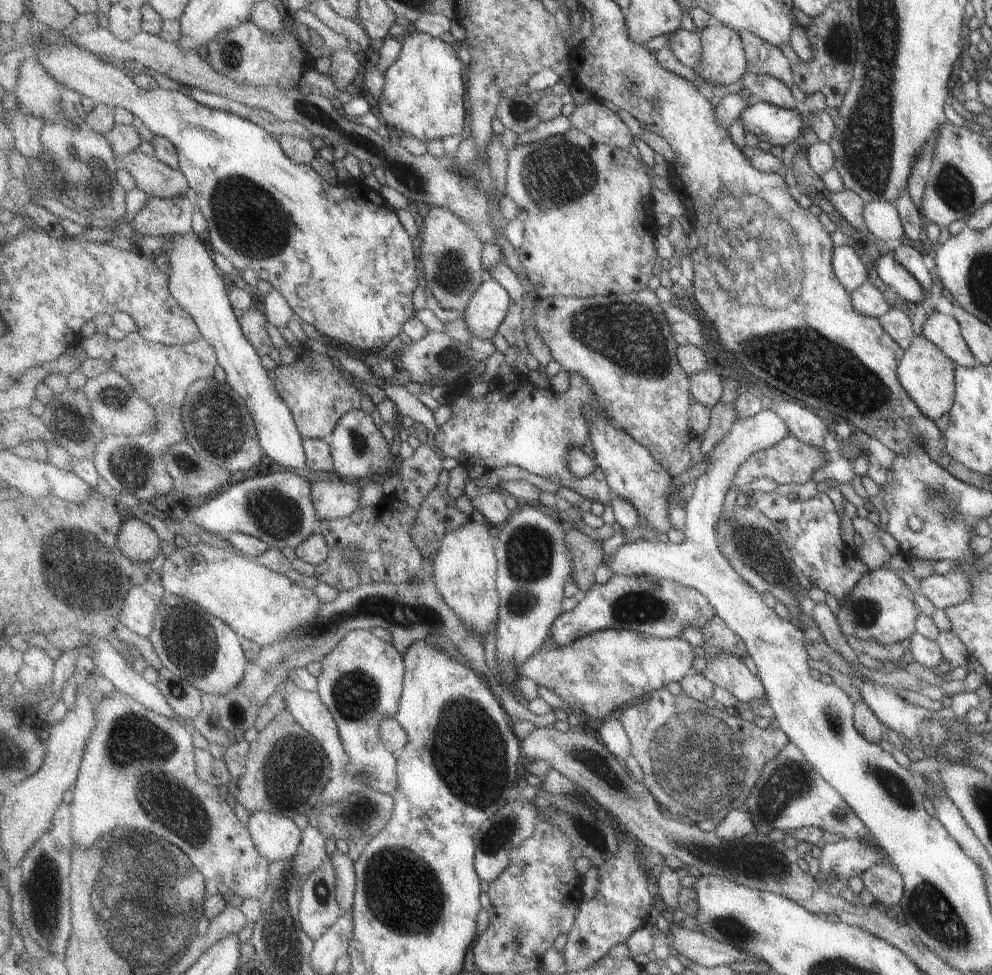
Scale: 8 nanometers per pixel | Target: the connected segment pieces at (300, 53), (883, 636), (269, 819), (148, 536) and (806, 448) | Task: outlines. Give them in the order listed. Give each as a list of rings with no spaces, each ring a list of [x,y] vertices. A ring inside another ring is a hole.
[[[292,19],[285,20],[285,30],[279,36],[250,24],[247,20],[237,28],[221,32],[208,44],[208,61],[220,74],[238,84],[287,88],[297,88],[303,74],[313,68],[313,60],[301,47],[303,43],[291,33]]]
[[[876,569],[865,574],[855,590],[849,594],[849,600],[839,603],[837,622],[843,636],[853,636],[862,640],[875,640],[881,646],[901,642],[913,635],[913,622],[919,610],[914,603],[915,596],[892,570]]]
[[[257,810],[250,814],[248,828],[257,851],[270,862],[297,855],[302,832],[291,817]]]
[[[129,518],[120,528],[118,547],[132,561],[149,563],[161,554],[161,538],[149,524]]]
[[[789,434],[774,446],[753,454],[737,472],[733,485],[749,484],[755,478],[761,477],[771,479],[779,485],[806,483],[820,478],[820,471],[828,462],[828,459],[827,452],[823,448],[811,446],[811,444],[803,442],[803,440],[799,440],[797,436]]]

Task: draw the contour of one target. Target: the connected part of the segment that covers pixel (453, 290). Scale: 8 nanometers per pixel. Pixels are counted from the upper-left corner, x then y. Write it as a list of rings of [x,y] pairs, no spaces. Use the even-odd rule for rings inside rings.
[[[431,207],[430,211],[419,222],[419,234],[422,239],[420,259],[421,264],[423,264],[421,271],[424,285],[434,295],[434,298],[443,309],[453,309],[462,314],[467,310],[470,301],[473,299],[473,294],[477,292],[477,288],[480,288],[486,279],[483,240],[477,236],[475,228],[471,228],[471,224],[467,220],[463,220],[461,216],[457,216],[451,208]]]

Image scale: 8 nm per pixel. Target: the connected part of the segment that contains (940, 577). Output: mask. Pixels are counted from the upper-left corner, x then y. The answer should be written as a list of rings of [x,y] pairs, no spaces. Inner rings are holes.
[[[957,572],[934,574],[917,582],[919,594],[925,596],[935,609],[943,609],[969,598],[969,586]]]

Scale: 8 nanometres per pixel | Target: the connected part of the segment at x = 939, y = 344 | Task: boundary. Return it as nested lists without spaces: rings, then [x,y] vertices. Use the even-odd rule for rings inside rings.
[[[932,310],[923,321],[920,334],[927,341],[931,341],[955,365],[963,367],[975,365],[973,356],[961,339],[959,326],[951,316]]]

